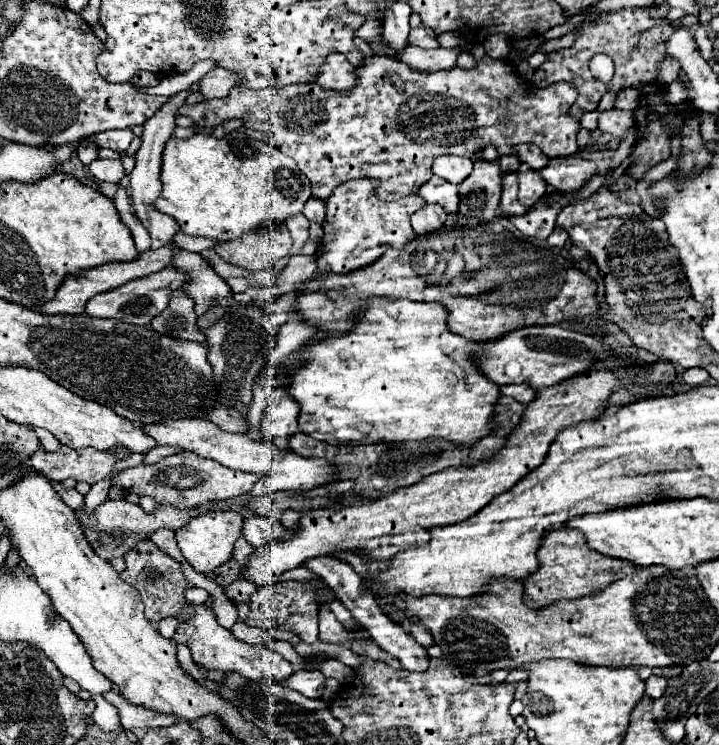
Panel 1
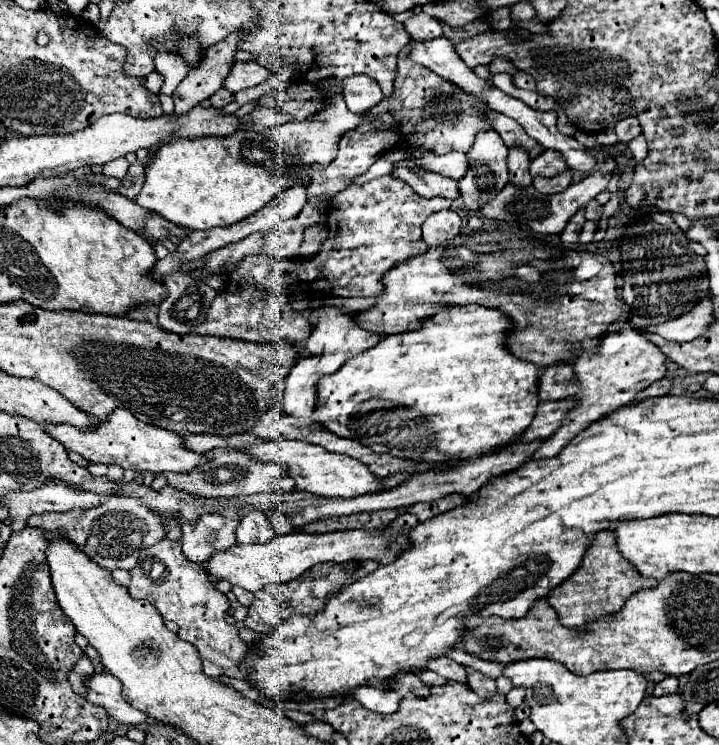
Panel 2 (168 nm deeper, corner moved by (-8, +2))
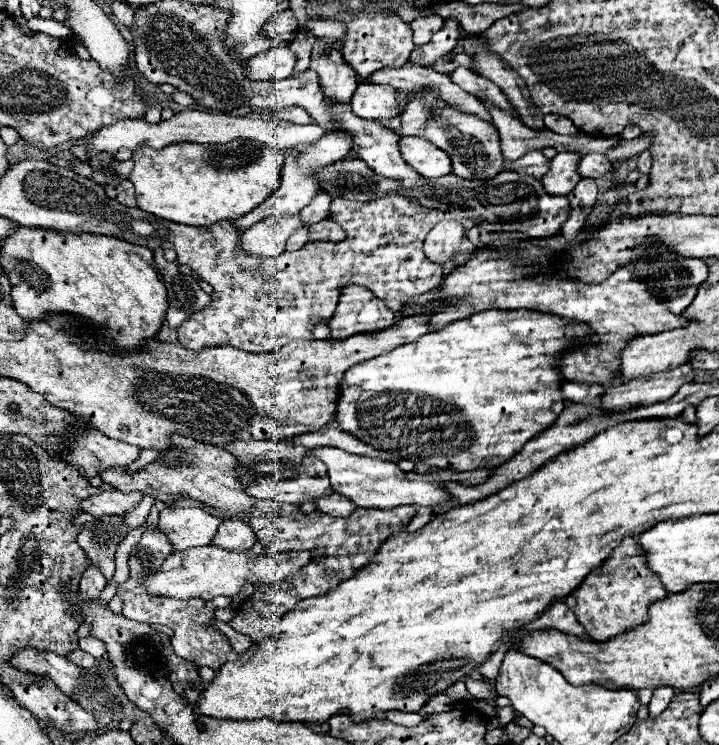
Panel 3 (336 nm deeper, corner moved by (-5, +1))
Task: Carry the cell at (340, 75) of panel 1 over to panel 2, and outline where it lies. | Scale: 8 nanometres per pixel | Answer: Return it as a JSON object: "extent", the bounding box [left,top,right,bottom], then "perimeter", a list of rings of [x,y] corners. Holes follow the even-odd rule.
{"extent":[342,75,382,113],"perimeter":[[[352,75],[342,81],[342,97],[352,113],[364,113],[380,103],[382,91],[372,77]]]}

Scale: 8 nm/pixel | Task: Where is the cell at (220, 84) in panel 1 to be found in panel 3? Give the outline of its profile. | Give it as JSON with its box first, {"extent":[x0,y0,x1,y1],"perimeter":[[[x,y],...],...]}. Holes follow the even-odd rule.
{"extent":[247,48,297,80],"perimeter":[[[271,48],[247,62],[249,80],[283,80],[293,74],[297,56],[289,48]]]}

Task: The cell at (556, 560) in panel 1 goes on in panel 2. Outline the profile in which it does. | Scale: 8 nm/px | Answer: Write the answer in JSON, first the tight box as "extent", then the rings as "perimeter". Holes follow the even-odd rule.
{"extent":[546,531,658,629],"perimeter":[[[598,531],[594,541],[590,543],[580,567],[566,581],[562,581],[558,587],[554,587],[550,591],[550,595],[546,597],[546,601],[558,613],[558,619],[562,625],[566,625],[570,629],[582,629],[592,619],[620,611],[626,597],[630,597],[634,591],[654,587],[656,583],[658,581],[654,581],[654,579],[646,579],[646,577],[638,575],[634,571],[634,567],[630,567],[630,563],[626,563],[626,559],[622,559],[612,531]]]}

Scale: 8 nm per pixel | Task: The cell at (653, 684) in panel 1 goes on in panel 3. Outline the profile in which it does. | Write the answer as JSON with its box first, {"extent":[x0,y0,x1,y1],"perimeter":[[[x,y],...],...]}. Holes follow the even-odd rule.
{"extent":[649,688,675,718],"perimeter":[[[657,688],[657,690],[653,690],[653,698],[649,702],[649,716],[651,718],[659,716],[669,706],[673,696],[675,696],[673,688]]]}

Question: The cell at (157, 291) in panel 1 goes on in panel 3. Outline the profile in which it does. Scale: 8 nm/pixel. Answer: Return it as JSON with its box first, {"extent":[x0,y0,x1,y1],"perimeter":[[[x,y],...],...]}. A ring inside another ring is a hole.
{"extent":[241,214,307,256],"perimeter":[[[277,214],[253,224],[241,234],[241,246],[249,254],[257,256],[279,256],[285,250],[287,238],[299,230],[307,228],[297,214]]]}

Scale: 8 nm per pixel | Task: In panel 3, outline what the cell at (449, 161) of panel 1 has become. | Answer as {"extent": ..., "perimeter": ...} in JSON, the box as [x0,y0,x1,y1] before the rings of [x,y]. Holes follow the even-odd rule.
{"extent":[399,136,451,178],"perimeter":[[[401,136],[399,152],[403,160],[425,178],[439,178],[451,172],[449,156],[441,148],[419,136]]]}

